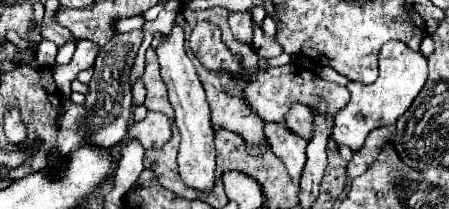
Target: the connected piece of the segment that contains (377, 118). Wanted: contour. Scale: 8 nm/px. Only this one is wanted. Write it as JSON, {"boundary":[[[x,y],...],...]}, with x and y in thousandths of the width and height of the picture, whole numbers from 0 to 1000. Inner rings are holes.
{"boundary":[[[889,196],[857,206],[853,234],[844,244],[844,378],[831,407],[808,407],[791,388],[773,407],[782,474],[773,512],[746,550],[746,617],[737,656],[755,694],[795,722],[831,617],[871,608],[884,589],[884,560],[893,560],[915,512],[920,474],[933,455],[947,388],[951,388],[951,282],[933,244],[920,244],[906,215],[893,215]]]}

